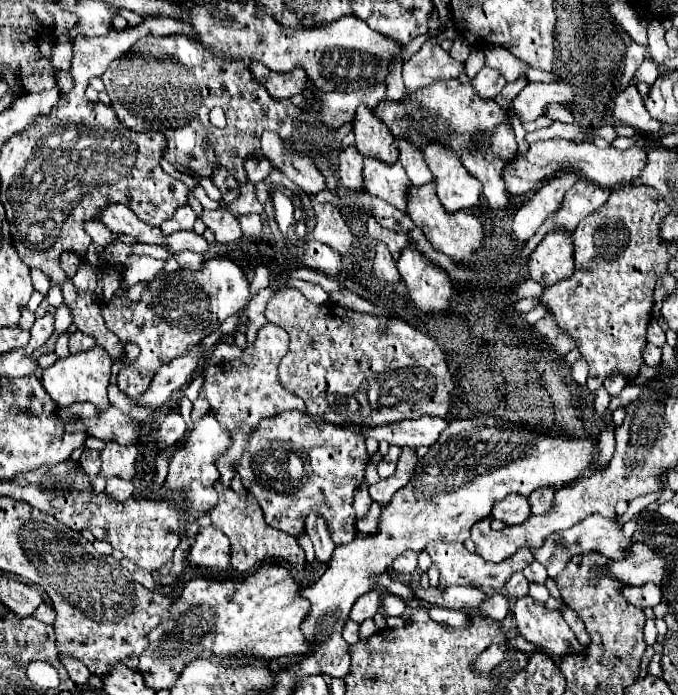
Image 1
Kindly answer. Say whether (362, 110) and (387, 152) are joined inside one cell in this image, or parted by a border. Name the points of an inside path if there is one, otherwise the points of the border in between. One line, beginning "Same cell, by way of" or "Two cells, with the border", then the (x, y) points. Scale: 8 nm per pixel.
Same cell, by way of (376, 127)

